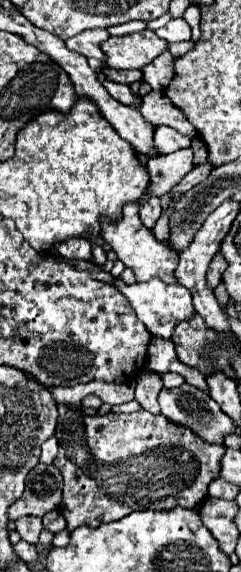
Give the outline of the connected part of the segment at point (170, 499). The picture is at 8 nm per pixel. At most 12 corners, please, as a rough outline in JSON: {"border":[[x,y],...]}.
{"border":[[57,405],[67,531],[195,509],[223,445]]}

